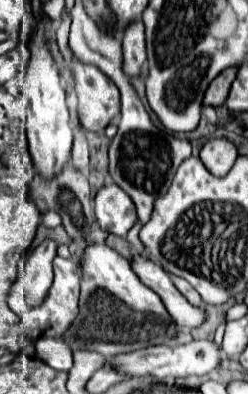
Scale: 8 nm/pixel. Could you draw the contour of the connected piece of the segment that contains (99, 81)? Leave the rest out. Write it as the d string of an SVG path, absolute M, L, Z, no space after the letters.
M71 54L71 74L77 94L79 124L87 132L101 132L119 114L119 90L99 68L83 64Z

